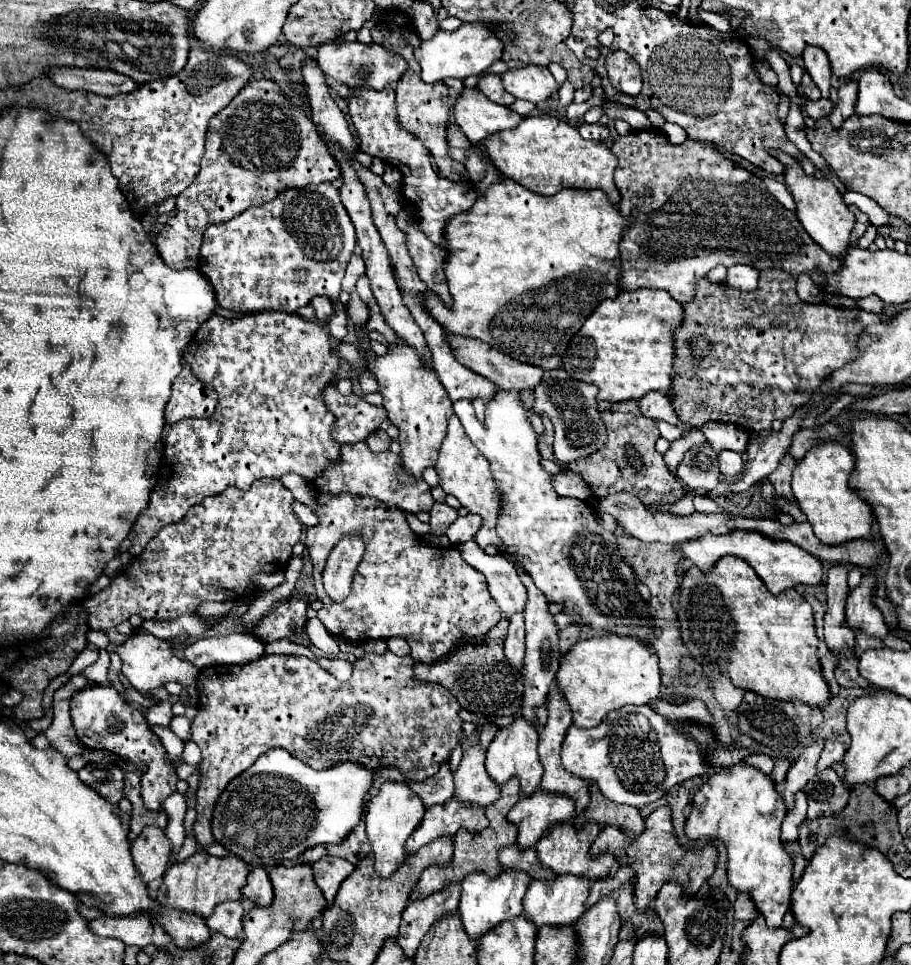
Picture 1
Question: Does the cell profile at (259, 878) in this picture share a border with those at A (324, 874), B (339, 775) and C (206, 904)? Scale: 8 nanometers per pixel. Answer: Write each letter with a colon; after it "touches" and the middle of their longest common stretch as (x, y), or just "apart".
A: apart
B: touches (258, 866)
C: touches (245, 883)

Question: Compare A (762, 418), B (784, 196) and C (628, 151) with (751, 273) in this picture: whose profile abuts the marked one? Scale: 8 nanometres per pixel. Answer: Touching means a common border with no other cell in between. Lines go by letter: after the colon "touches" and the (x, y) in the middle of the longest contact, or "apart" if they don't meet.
A: touches (743, 290)
B: apart
C: touches (745, 265)

